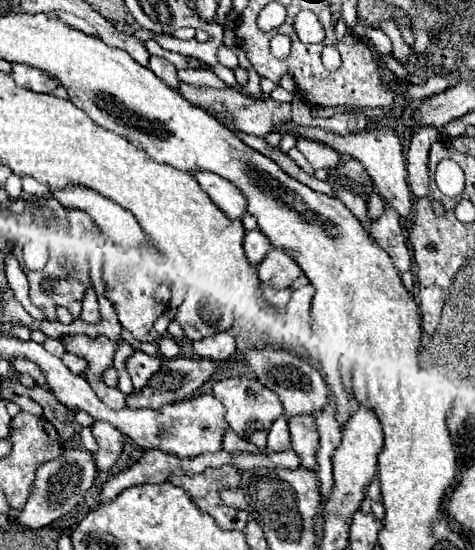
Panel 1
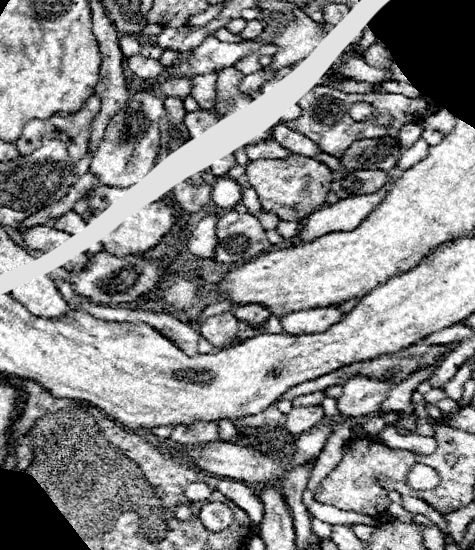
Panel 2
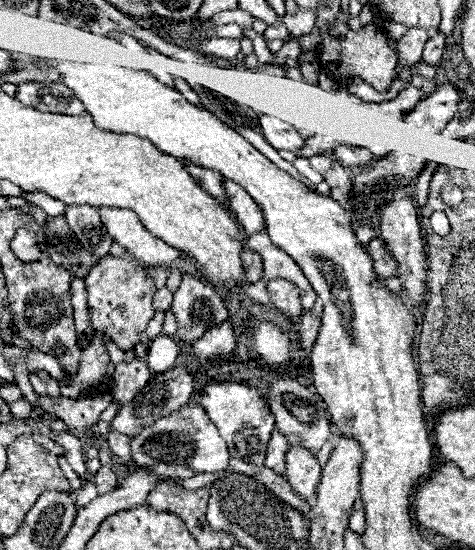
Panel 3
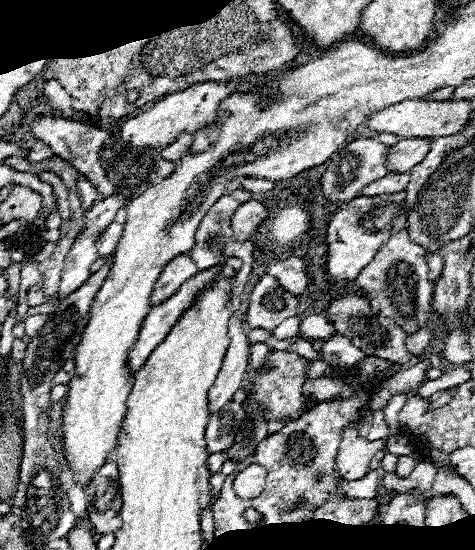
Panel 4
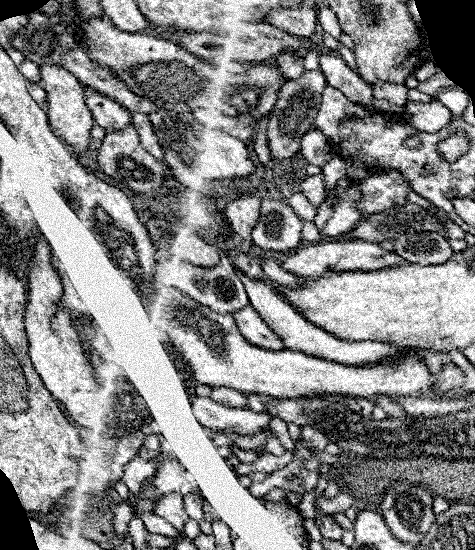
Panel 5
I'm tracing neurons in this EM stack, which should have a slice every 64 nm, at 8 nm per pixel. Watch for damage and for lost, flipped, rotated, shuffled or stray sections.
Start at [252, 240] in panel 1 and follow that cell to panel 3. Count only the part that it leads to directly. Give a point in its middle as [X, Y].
[251, 263]

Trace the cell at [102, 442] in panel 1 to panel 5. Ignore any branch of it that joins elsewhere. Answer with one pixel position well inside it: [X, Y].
[298, 21]

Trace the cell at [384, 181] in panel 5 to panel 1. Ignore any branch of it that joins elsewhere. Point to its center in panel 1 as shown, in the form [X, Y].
[136, 283]

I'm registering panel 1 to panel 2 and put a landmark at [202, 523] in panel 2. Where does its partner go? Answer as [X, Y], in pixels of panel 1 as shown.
[464, 189]

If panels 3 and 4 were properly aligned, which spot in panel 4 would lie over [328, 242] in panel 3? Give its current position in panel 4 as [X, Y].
[176, 196]

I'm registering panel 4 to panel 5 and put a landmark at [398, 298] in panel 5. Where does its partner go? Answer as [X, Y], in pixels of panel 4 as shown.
[179, 398]

